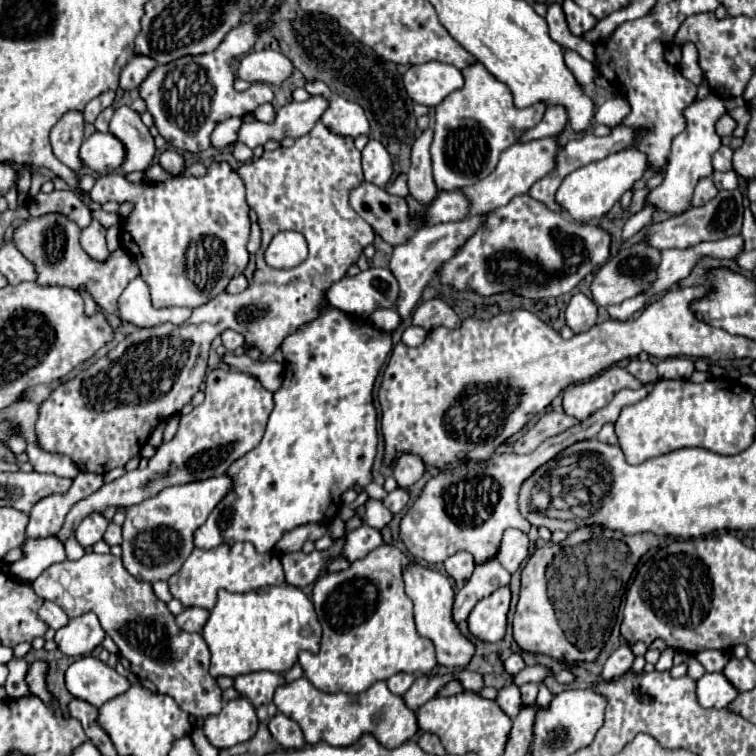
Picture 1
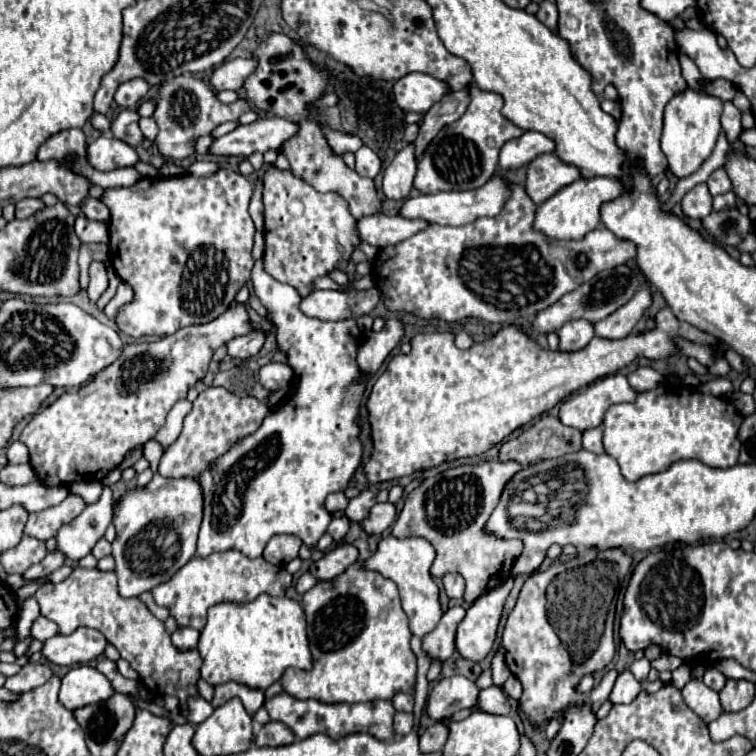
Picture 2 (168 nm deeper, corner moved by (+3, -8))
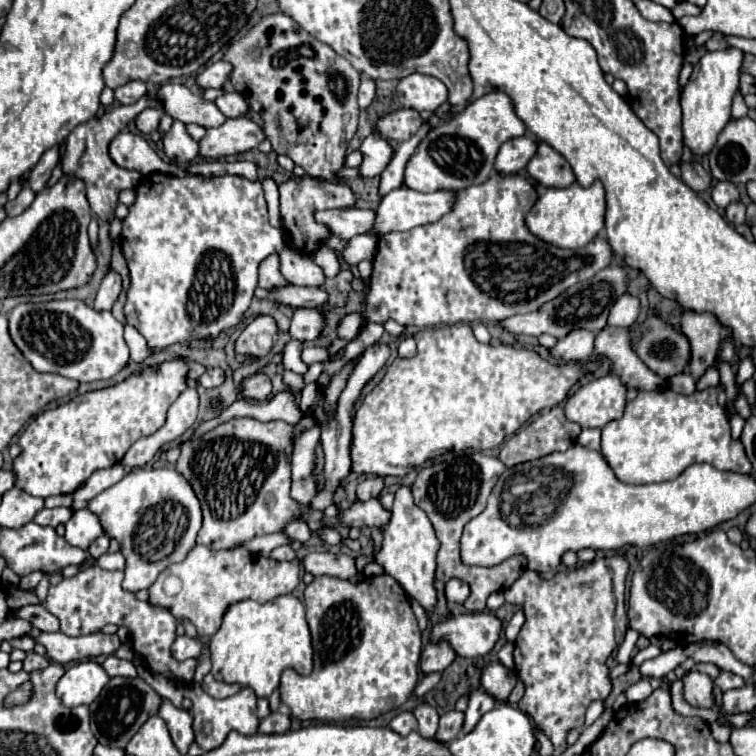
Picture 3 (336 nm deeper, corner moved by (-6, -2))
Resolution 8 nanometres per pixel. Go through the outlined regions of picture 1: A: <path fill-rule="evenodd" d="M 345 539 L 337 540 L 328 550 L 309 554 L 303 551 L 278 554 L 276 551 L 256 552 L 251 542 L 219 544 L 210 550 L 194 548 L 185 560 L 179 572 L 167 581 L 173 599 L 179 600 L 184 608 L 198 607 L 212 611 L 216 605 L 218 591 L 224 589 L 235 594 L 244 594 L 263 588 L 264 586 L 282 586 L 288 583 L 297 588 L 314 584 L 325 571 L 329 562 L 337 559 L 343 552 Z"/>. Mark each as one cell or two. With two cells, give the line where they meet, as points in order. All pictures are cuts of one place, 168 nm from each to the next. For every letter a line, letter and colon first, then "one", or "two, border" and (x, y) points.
A: two, border (281, 555), (280, 562), (285, 582)

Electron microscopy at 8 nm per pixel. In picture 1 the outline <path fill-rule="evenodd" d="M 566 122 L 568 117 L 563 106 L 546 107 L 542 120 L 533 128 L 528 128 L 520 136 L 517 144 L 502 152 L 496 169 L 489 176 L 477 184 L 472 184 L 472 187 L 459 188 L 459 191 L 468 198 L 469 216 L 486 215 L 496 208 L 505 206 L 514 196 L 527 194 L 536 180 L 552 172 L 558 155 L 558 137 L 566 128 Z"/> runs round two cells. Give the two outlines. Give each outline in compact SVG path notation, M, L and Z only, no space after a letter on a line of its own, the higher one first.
M563 106L546 107L542 120L533 128L528 128L520 136L518 143L559 137L566 128L566 122L568 122L568 117Z
M558 137L544 138L513 144L502 152L496 169L489 176L477 184L472 184L472 187L459 188L459 191L468 198L469 216L486 215L508 204L514 196L527 194L536 180L544 178L554 170L559 149L558 139Z

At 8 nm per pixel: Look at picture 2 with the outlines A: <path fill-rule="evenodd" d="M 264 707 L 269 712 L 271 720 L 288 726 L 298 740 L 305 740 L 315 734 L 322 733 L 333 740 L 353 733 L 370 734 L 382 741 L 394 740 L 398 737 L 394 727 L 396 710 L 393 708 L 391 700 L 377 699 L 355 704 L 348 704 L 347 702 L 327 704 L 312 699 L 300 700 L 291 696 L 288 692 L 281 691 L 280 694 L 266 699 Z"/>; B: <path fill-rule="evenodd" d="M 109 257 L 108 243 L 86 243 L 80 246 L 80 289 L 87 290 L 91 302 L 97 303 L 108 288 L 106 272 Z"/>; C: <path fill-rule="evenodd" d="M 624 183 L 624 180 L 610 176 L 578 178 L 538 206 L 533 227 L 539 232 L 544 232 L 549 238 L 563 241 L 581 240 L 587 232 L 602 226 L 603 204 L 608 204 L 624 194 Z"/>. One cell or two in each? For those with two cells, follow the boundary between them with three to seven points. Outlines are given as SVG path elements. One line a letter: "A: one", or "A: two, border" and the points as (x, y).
A: one
B: two, border (105, 260), (95, 259), (88, 266), (87, 275), (89, 280), (86, 288)
C: one

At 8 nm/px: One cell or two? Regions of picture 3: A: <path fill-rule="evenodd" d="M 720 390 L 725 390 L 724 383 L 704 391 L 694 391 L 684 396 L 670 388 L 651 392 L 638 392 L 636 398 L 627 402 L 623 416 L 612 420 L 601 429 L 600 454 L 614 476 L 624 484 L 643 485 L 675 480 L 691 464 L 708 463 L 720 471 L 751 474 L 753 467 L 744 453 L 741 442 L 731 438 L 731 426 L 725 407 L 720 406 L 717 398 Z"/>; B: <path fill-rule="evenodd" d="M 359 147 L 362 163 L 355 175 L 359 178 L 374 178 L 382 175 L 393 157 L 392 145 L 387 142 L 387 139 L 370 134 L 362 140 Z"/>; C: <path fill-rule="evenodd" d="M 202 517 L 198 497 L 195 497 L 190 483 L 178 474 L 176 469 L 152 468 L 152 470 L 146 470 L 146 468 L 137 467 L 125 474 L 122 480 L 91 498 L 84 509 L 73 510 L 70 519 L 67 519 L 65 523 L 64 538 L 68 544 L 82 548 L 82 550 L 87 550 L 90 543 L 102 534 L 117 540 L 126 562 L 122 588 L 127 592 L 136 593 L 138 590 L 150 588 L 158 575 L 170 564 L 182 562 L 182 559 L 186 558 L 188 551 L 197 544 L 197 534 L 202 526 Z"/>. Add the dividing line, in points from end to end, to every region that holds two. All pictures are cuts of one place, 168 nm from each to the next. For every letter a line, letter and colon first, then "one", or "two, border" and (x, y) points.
A: one
B: one
C: two, border (85, 508), (98, 519), (104, 533)

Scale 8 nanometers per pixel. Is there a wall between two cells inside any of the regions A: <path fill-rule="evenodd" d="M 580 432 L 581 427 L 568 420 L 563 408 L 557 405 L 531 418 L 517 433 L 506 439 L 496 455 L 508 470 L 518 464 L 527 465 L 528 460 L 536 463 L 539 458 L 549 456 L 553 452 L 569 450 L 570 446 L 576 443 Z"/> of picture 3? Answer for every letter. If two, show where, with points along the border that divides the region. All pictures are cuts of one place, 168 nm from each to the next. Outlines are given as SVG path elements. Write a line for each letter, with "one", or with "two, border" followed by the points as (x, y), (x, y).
A: one

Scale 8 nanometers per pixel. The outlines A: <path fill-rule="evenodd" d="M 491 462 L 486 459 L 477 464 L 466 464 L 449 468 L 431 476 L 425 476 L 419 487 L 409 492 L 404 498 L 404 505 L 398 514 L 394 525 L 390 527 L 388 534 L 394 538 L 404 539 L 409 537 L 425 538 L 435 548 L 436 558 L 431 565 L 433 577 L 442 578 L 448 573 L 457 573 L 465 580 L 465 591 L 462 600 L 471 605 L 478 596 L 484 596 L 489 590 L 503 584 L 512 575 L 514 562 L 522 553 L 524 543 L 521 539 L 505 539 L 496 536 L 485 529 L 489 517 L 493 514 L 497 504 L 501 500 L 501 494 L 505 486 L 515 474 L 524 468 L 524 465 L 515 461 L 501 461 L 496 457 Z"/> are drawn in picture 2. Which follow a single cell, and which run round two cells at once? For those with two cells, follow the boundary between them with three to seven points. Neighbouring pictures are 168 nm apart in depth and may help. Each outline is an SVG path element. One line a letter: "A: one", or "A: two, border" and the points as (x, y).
A: one

